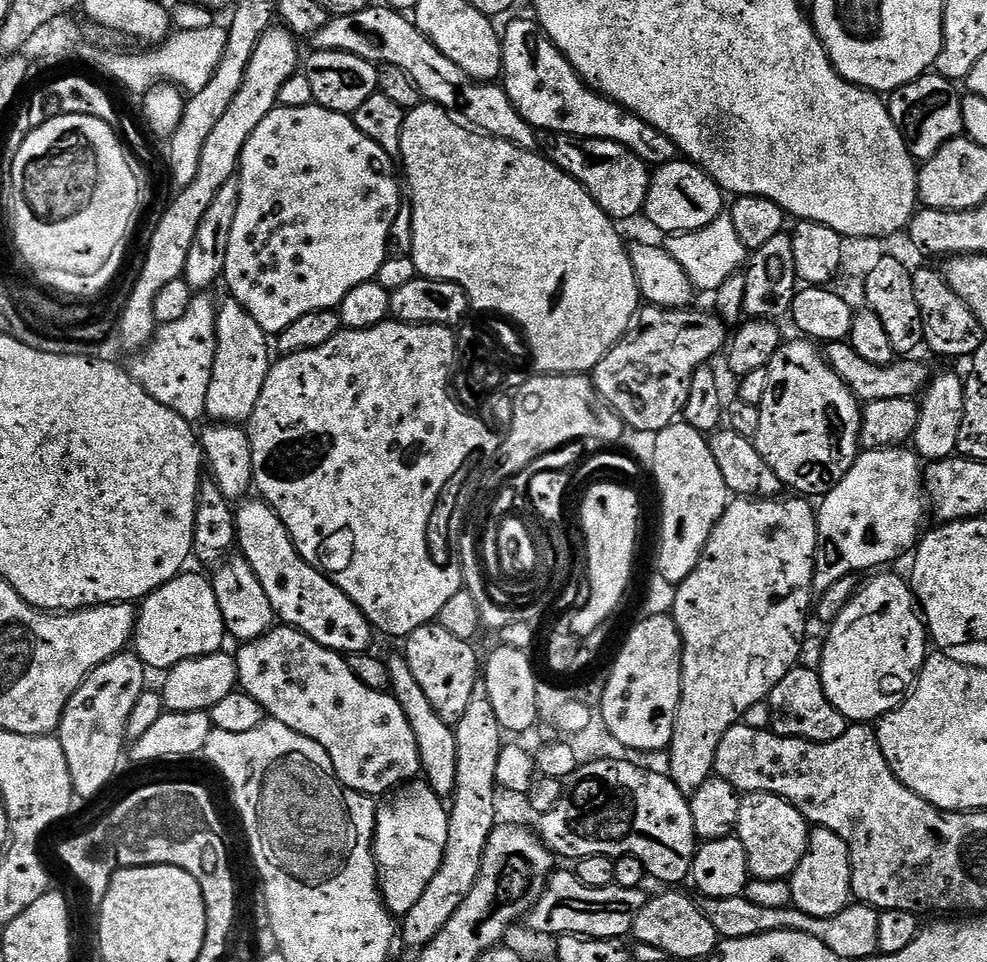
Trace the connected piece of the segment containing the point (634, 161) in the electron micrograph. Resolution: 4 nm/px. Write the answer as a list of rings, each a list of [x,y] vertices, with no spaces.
[[[549,132],[543,137],[542,152],[551,164],[577,180],[613,221],[632,220],[643,213],[652,172],[649,165],[626,146],[609,140],[584,140],[580,136]]]

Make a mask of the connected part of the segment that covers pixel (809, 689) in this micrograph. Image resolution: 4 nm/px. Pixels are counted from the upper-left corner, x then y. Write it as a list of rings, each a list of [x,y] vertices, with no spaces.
[[[799,666],[790,669],[786,678],[782,678],[778,686],[774,686],[766,704],[767,707],[772,707],[771,731],[780,736],[825,744],[842,738],[842,734],[846,734],[850,726],[850,721],[832,705],[830,698],[826,698],[826,690],[820,681],[820,673],[814,669],[804,669]]]

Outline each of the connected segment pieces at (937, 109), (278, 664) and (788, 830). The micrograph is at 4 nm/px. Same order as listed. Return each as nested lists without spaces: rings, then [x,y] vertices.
[[[925,74],[887,97],[890,118],[894,118],[894,126],[898,126],[913,160],[923,162],[934,158],[946,142],[963,133],[962,96],[956,93],[956,88],[957,85],[944,76]]]
[[[287,626],[273,627],[262,638],[241,643],[239,648],[235,657],[242,691],[257,700],[271,719],[318,742],[318,746],[330,754],[330,762],[334,762],[334,770],[345,788],[361,792],[363,796],[380,798],[421,775],[418,742],[402,706],[398,706],[396,697],[388,692],[364,686],[341,653],[314,642],[314,638],[305,632]]]
[[[749,792],[740,801],[735,835],[746,850],[749,873],[757,880],[788,880],[806,852],[810,825],[790,802],[765,792]]]

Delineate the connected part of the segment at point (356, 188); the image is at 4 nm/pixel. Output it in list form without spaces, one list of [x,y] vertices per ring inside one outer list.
[[[315,102],[302,106],[301,108],[281,108],[277,106],[273,112],[266,114],[266,118],[262,118],[262,122],[258,122],[258,130],[254,130],[254,134],[250,134],[250,138],[246,142],[246,146],[240,155],[240,166],[238,169],[240,193],[238,194],[238,206],[234,214],[234,222],[230,226],[230,238],[226,246],[226,262],[224,263],[224,274],[222,277],[222,284],[228,287],[227,295],[231,297],[231,299],[237,300],[237,302],[239,302],[250,314],[250,318],[254,318],[254,322],[258,322],[258,326],[262,326],[262,330],[269,334],[275,334],[282,330],[286,330],[286,326],[290,326],[290,322],[298,322],[298,318],[303,318],[305,314],[314,314],[318,310],[339,309],[342,298],[346,298],[346,294],[350,294],[350,290],[354,290],[354,286],[371,284],[375,281],[378,270],[384,265],[385,260],[389,257],[388,236],[397,227],[396,219],[400,216],[400,188],[402,192],[401,181],[400,184],[396,181],[396,172],[398,176],[398,168],[394,163],[393,157],[388,156],[386,150],[382,150],[382,146],[378,146],[378,142],[374,142],[370,138],[366,138],[366,134],[362,134],[362,130],[358,130],[358,126],[352,120],[351,115],[343,112],[335,112],[334,110],[326,110]]]

